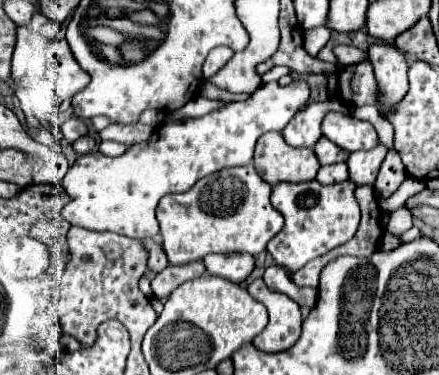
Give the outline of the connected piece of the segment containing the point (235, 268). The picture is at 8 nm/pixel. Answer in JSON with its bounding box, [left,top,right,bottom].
[203,253,255,283]

